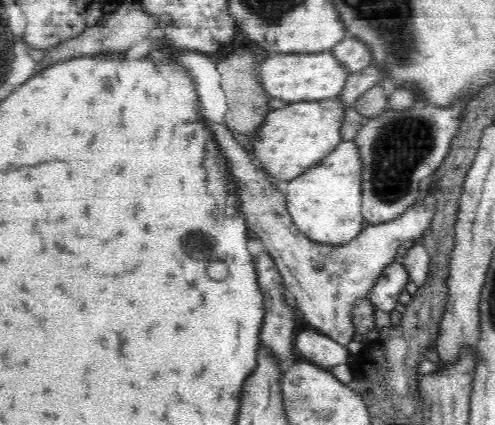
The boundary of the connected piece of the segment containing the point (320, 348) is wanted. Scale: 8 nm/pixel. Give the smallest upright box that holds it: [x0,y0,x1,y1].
[294,327,350,369]

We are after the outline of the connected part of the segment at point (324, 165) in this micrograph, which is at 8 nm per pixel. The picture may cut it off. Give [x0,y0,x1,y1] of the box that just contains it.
[286,141,366,244]

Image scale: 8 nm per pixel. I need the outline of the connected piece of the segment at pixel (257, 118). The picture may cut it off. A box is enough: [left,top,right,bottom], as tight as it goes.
[215,52,272,143]

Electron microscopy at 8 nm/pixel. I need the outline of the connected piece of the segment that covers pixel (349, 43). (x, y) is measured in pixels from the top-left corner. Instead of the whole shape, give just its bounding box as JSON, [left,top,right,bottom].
[330,36,372,74]

